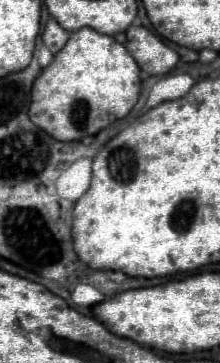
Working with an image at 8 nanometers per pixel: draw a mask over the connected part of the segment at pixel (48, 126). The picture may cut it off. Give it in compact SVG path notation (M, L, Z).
M82 28L70 34L66 46L54 56L52 64L44 68L42 76L36 78L28 116L38 128L48 132L56 140L62 140L62 142L82 140L86 136L94 136L108 124L124 118L138 102L138 96L140 96L140 68L136 60L128 54L124 44L92 28Z

